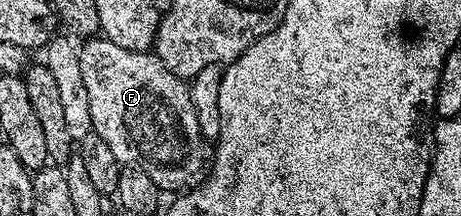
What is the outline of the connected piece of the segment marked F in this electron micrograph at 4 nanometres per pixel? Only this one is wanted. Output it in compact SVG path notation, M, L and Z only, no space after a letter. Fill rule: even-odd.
M103 36L89 37L83 44L85 44L85 46L82 46L80 50L82 80L86 84L86 96L90 96L90 120L92 121L94 133L98 136L102 136L102 140L106 140L106 145L109 146L110 152L114 152L114 156L121 164L126 166L140 166L142 172L149 174L150 180L154 180L154 184L158 184L158 188L161 192L168 192L168 190L180 192L185 188L200 185L210 173L210 146L198 124L194 100L190 100L189 83L185 81L185 79L175 75L174 72L167 70L159 58L156 57L155 53L145 52L143 50L123 50L122 48L118 48L118 44L114 44Z

